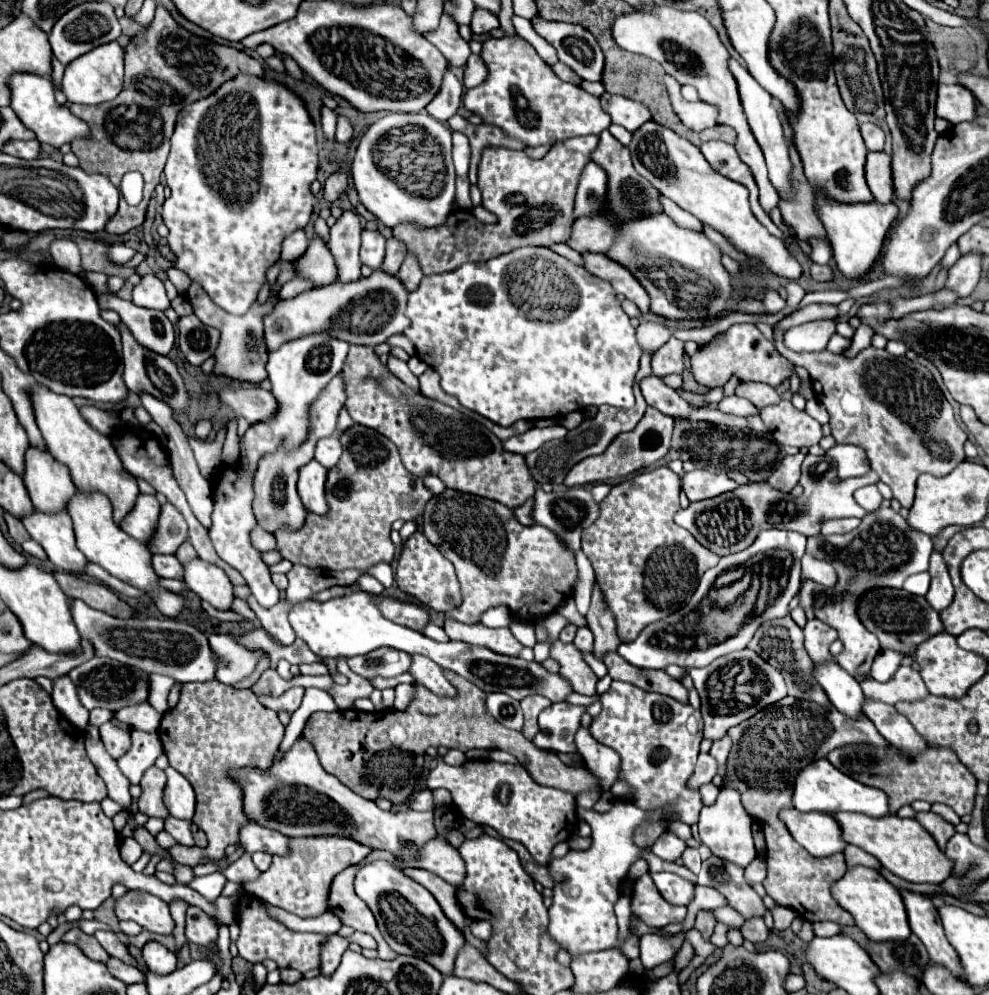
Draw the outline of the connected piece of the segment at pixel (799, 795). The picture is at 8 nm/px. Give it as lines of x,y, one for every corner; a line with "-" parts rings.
817,759
797,773
797,779
793,783
793,807
799,811
821,811
821,813
857,811
869,817
889,815
883,791
877,791
875,787
865,787
863,783
851,779
849,775
837,771
827,759

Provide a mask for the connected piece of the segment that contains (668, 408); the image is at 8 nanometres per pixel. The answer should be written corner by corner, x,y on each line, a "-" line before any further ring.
649,375
641,379
639,387
647,405
663,411
665,415
685,417
685,419
695,419
695,421
709,421
713,425
723,425
727,429
751,429
747,419
743,417
725,415
715,407
691,407
687,401
681,399
681,395
675,389
667,387
663,379
657,375

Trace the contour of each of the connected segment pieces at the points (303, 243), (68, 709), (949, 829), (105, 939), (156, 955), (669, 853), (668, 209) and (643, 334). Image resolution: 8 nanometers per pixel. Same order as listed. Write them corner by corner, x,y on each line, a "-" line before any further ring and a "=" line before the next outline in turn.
295,231
295,233
289,235
289,239
285,239
285,243
283,243
281,261
293,263
293,261
301,259
301,255
305,255
307,247
309,247
309,239
305,237
305,233
303,233
303,231
=
67,675
55,679
53,703
69,723
73,723
77,729
85,729
87,711
85,711
85,707
81,707
79,699
77,699
77,689
73,687
73,683
=
931,811
929,813
917,813
917,821
931,833
931,837
935,839
939,849
945,851
947,841
955,835
955,827
=
99,930
95,933
95,938
111,957
121,959
128,965
138,966
129,948
119,940
114,932
=
155,941
143,947
143,961
147,969
157,975
169,975
177,969
177,957
169,949
165,949
161,943
155,943
=
665,831
665,833
655,841
655,845
651,847
651,851
653,851
659,859
673,863
673,861
677,861
677,859
683,855
683,851
685,851
685,841
681,841
681,839
675,837
673,833
=
661,195
661,197
659,197
659,203
661,203
661,207
665,209
664,213
680,227
699,232
703,231
701,221
699,221
697,217
693,217
693,215
689,215
686,211
683,211
680,207
677,207
671,199
667,199
667,197
663,197
663,195
=
643,321
637,327
637,339
643,351
657,351
661,345
665,345
671,337
669,327
653,321

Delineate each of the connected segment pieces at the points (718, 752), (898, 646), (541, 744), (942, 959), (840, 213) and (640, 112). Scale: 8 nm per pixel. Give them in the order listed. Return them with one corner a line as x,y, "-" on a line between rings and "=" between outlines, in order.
725,735
725,737
721,737
721,739
717,739
717,741
713,743
713,747
711,747
711,755
717,759
719,767
725,767
729,749
731,749
731,737
729,737
729,735
=
877,589
867,593
859,603
859,617
865,627
877,635
883,649
893,649
903,655
915,655
917,647
933,635
943,633
939,613
927,603
925,597
909,595
903,589
=
553,703
539,715
539,733
535,735
533,743
539,749
549,749
549,751
561,751
561,753
571,753
575,755
573,765
579,767
583,765
583,757
575,747
575,733
581,725
581,715
585,713
585,707
577,705
567,705
567,703
=
899,889
899,893
901,893
903,903
905,903
909,927
927,947
931,961
945,965
951,973
955,973
959,979
963,979
961,963
957,959
957,953
953,951
953,947
949,945
945,933
943,933
939,911
933,905
931,897
921,895
921,893
911,893
907,889
=
815,193
815,211
825,225
827,239
833,247
833,257
837,261
839,271
847,279
863,277
875,263
883,239
891,227
891,223
897,219
899,209
895,203
879,203
879,201
869,201
869,203
839,203
835,199
829,199
825,195
=
603,93
601,107
611,115
611,121
615,125
621,125
631,133
637,131
643,123
651,121
651,111
643,103
637,103
637,101
625,99
625,97

